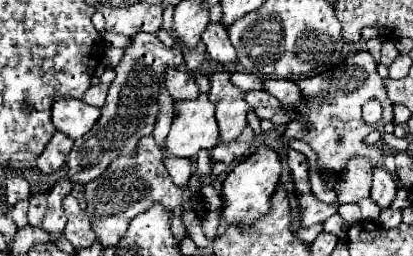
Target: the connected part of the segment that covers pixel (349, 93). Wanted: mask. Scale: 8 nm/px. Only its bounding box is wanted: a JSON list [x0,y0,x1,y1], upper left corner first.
[282,51,394,177]

